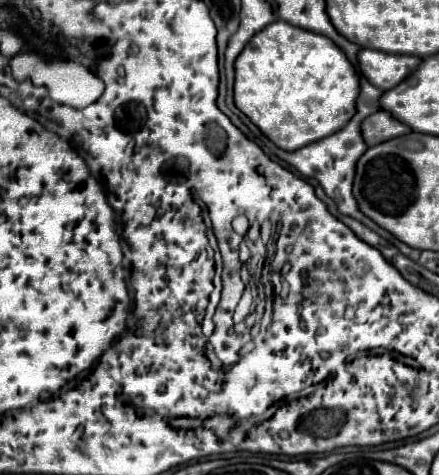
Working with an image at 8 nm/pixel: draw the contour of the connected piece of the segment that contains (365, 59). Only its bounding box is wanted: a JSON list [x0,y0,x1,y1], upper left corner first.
[358,50,420,90]

